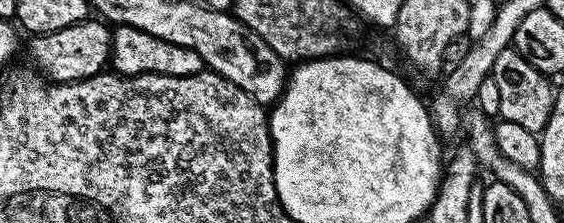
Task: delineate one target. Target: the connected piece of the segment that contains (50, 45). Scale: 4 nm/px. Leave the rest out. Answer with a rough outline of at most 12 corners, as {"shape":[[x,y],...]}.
{"shape":[[97,17],[33,35],[29,55],[54,83],[102,74],[113,53]]}

